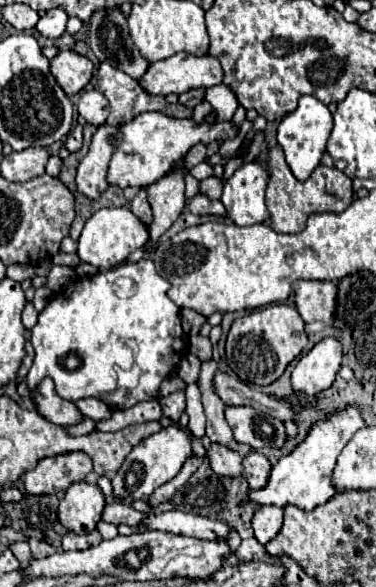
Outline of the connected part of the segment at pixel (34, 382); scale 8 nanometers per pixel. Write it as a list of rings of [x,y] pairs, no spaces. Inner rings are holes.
[[[144,257],[138,263],[96,273],[92,279],[78,279],[66,293],[52,297],[40,311],[38,323],[32,327],[30,341],[36,359],[26,377],[28,389],[34,391],[44,377],[50,377],[56,383],[56,393],[68,401],[98,397],[110,409],[130,409],[140,401],[156,399],[162,379],[172,375],[180,359],[186,355],[186,335],[178,317],[180,309],[170,301],[168,289],[170,283],[158,275],[152,259]],[[68,355],[80,359],[78,369],[66,369]]]

